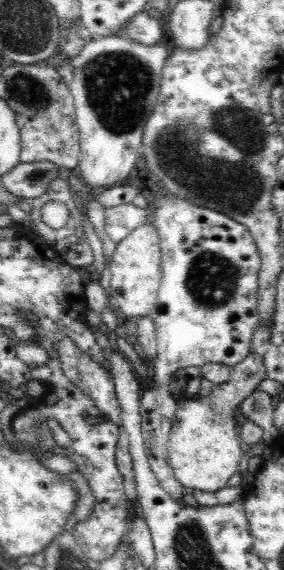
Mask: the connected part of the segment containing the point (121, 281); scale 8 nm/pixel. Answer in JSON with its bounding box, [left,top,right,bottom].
[109,223,162,318]

